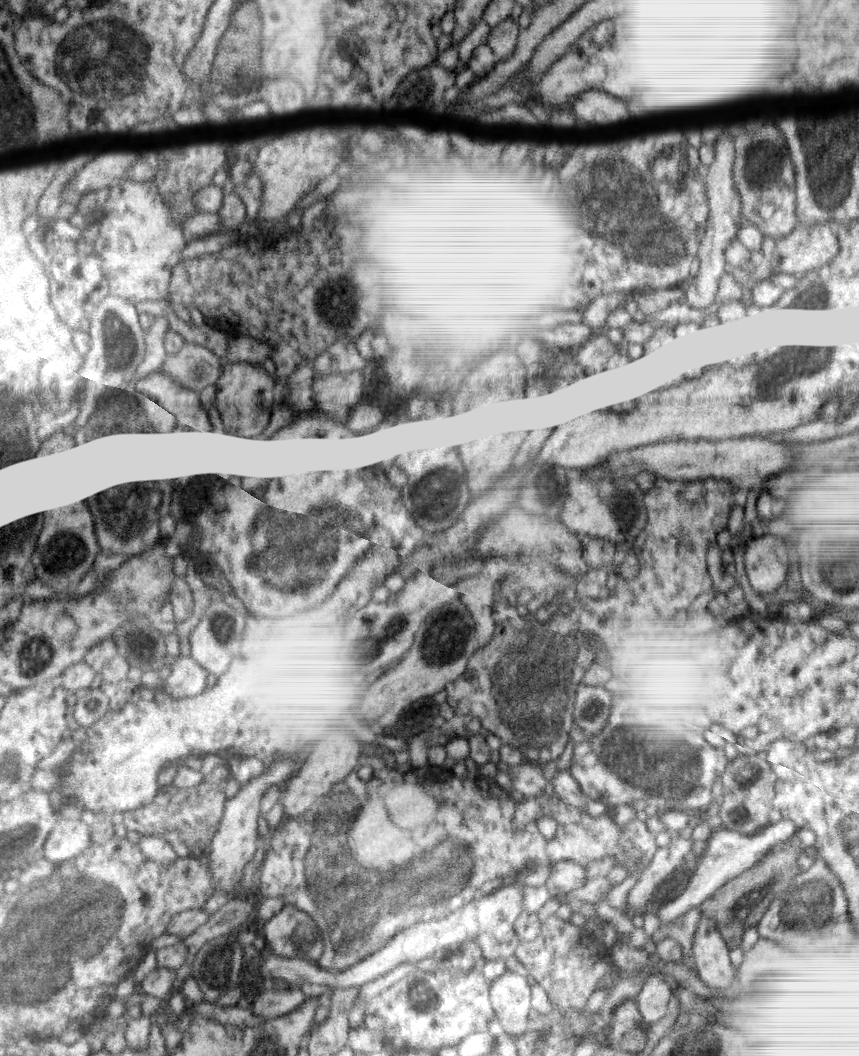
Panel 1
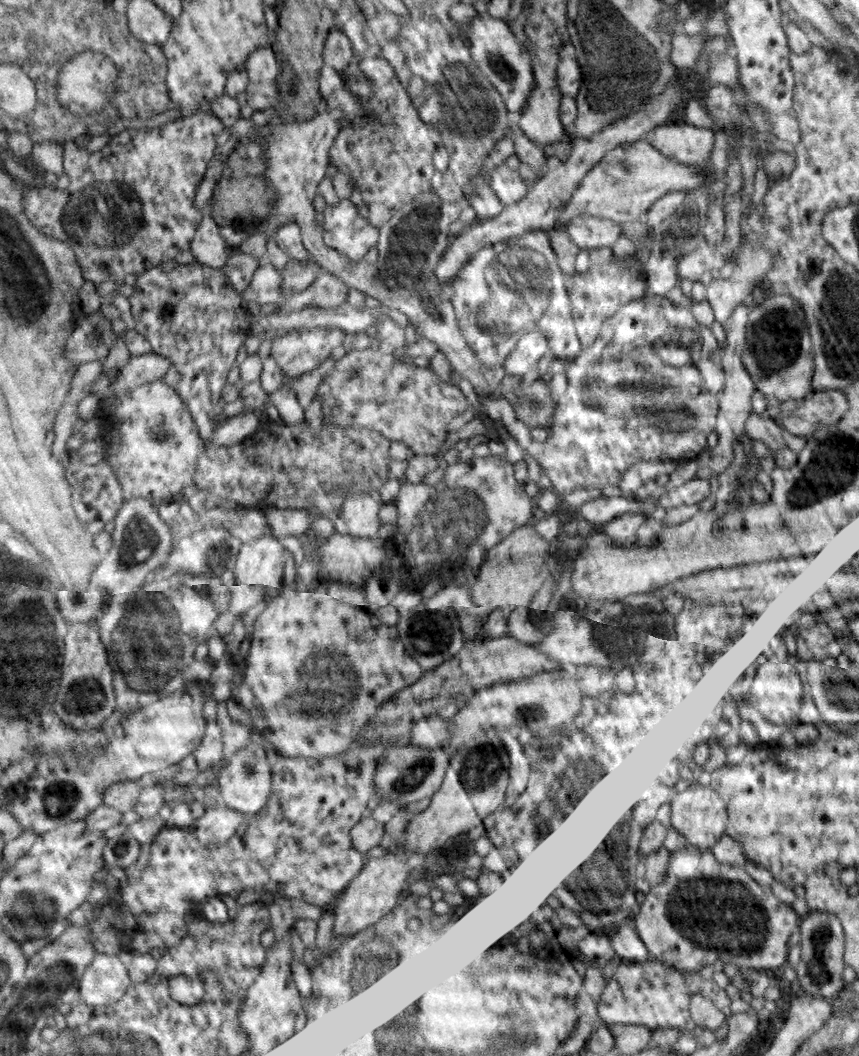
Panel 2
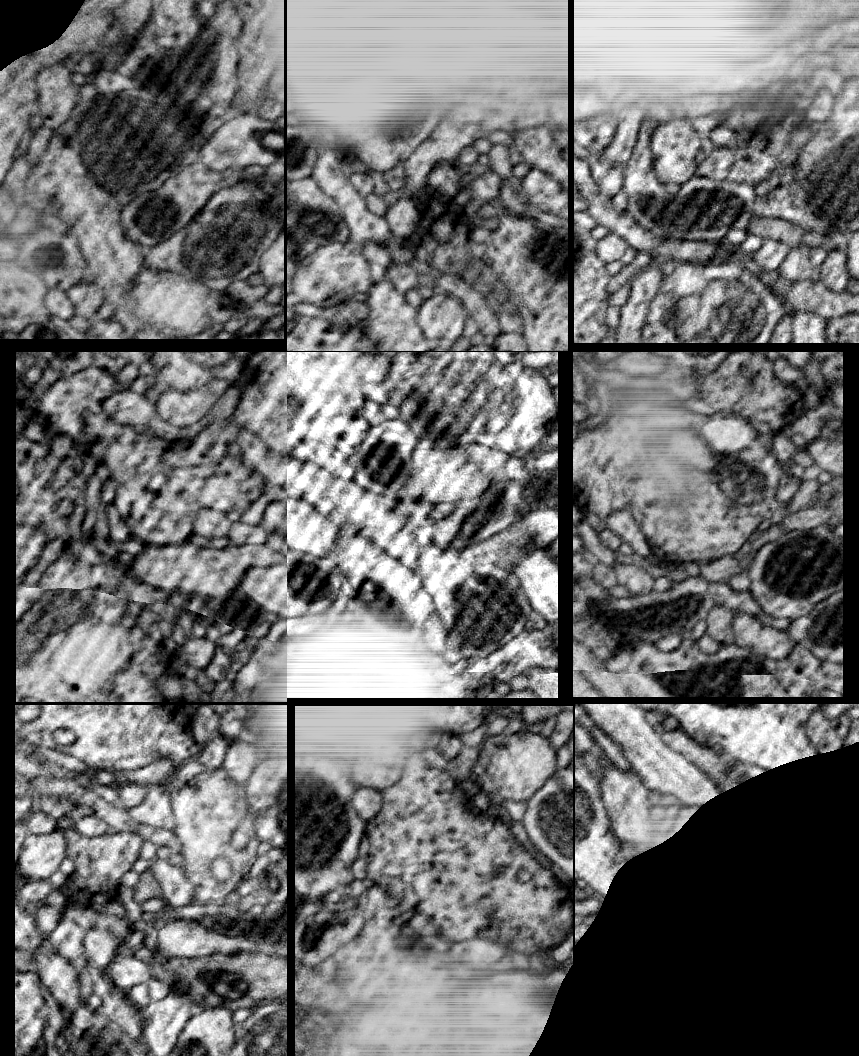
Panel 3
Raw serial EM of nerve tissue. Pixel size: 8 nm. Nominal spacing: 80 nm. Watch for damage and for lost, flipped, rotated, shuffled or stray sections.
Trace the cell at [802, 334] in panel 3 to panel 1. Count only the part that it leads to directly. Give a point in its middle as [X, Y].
[597, 108]

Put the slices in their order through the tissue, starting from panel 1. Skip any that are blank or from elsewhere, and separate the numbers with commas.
1, 2, 3

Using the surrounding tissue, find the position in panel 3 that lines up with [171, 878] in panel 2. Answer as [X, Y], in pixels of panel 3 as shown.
[63, 402]

